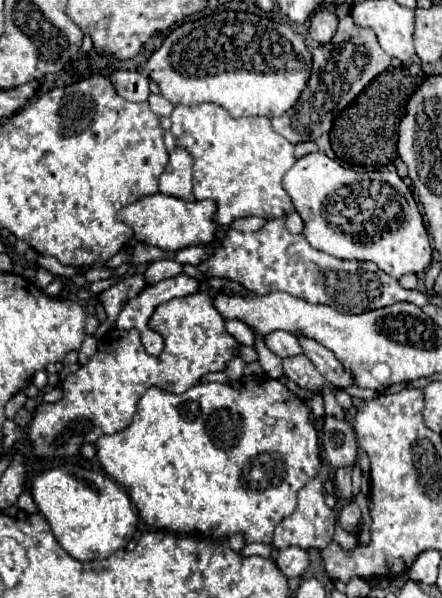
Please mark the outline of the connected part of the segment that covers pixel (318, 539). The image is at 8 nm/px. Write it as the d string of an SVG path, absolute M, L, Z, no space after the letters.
M313 478L299 490L299 504L297 504L295 512L277 524L275 536L273 536L273 546L279 550L287 548L287 546L299 546L303 550L311 550L311 548L323 550L333 540L335 522L337 522L337 510L333 510L325 504L325 490L323 490L321 478Z

